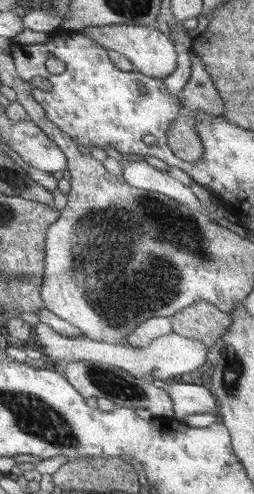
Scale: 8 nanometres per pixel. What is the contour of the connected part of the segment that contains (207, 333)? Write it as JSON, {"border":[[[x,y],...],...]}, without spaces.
{"border":[[[203,300],[180,310],[172,316],[171,322],[175,333],[203,341],[207,347],[211,348],[219,337],[227,334],[229,326],[233,324],[233,315]]]}

